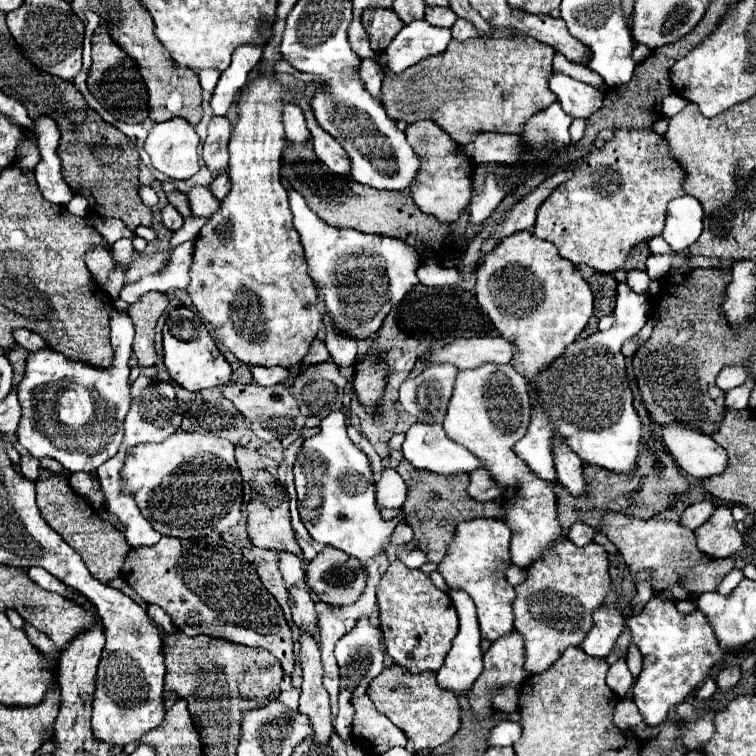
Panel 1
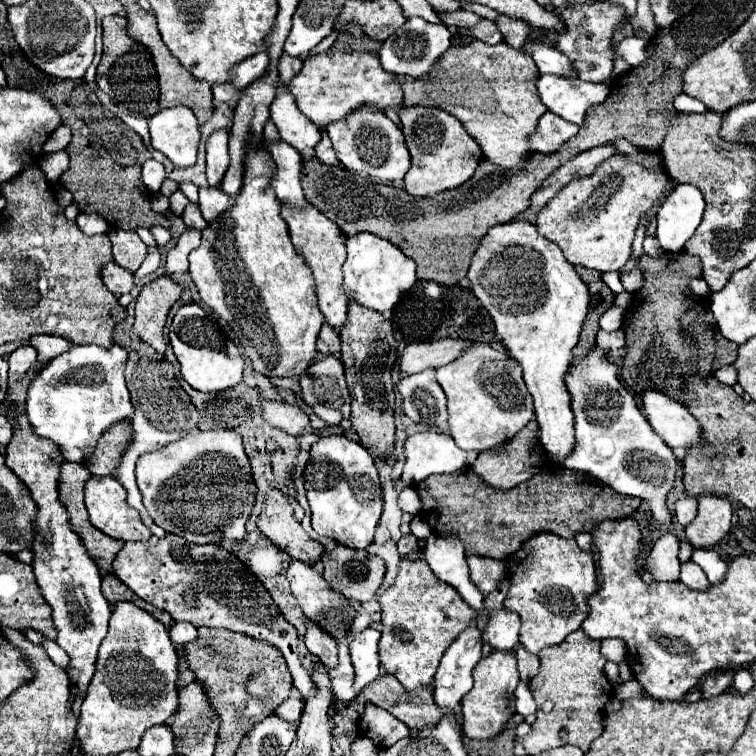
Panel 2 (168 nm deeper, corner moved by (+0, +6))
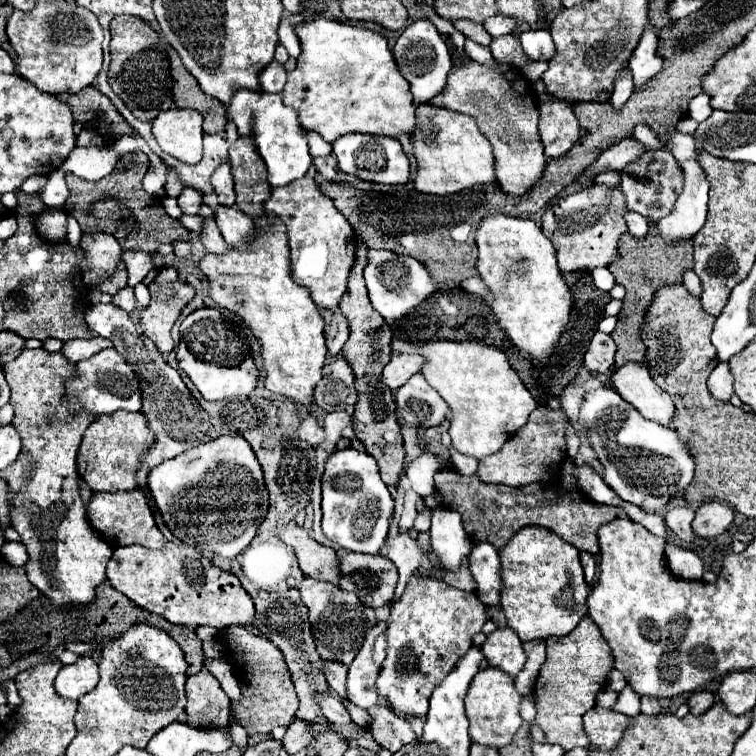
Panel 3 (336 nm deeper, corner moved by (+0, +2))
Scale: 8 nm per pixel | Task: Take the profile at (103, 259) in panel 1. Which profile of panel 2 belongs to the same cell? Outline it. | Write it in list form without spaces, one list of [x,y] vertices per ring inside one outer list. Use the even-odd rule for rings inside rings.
[[[109,261],[103,267],[103,283],[113,295],[129,293],[133,287],[133,273],[127,273],[121,265],[115,265],[115,261]]]

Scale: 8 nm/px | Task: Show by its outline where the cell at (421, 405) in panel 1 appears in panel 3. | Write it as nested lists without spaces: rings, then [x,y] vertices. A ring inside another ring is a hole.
[[[415,373],[407,385],[403,385],[395,395],[397,409],[403,411],[403,419],[415,427],[441,425],[449,413],[447,403],[439,393],[425,381],[421,373]]]

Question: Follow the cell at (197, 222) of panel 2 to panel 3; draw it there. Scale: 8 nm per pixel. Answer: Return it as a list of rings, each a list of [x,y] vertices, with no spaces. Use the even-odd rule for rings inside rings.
[[[203,219],[203,231],[201,231],[201,241],[209,253],[223,255],[229,253],[229,245],[223,241],[217,225],[213,219]]]

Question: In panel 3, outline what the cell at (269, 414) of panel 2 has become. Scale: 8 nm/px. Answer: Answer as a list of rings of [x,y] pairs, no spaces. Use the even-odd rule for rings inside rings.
[[[307,417],[301,427],[299,427],[299,437],[307,443],[311,443],[313,447],[317,447],[323,439],[325,439],[325,431],[323,427],[315,421],[315,417]]]

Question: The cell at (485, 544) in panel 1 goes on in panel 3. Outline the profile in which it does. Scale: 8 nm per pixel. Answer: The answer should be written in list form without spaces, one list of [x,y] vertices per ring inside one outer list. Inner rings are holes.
[[[497,629],[491,635],[487,635],[485,645],[481,647],[481,653],[489,661],[491,667],[497,667],[505,671],[509,677],[517,677],[517,673],[525,665],[525,651],[523,645],[513,629]]]

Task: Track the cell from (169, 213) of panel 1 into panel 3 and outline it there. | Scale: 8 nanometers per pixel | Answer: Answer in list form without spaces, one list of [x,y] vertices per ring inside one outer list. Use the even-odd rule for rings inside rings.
[[[185,187],[177,201],[179,201],[179,207],[183,209],[183,213],[187,213],[187,215],[199,215],[199,209],[203,205],[203,193],[199,189]]]

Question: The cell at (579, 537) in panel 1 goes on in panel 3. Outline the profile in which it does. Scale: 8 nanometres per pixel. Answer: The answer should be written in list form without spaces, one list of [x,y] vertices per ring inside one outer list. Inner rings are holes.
[[[581,553],[581,565],[585,569],[585,581],[589,585],[593,585],[593,577],[595,577],[595,559],[589,553]]]

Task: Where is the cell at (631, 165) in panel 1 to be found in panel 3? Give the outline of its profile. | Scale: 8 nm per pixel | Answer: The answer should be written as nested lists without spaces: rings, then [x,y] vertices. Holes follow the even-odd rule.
[[[591,185],[549,207],[543,215],[541,229],[555,247],[559,269],[567,273],[581,269],[589,271],[593,267],[607,267],[617,257],[619,235],[627,231],[627,225],[621,215],[621,211],[625,209],[627,207],[621,189],[609,189],[603,185]]]

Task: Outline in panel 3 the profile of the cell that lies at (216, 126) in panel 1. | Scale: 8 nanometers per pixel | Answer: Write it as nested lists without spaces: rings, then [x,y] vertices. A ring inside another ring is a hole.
[[[223,163],[223,165],[217,167],[217,171],[211,177],[211,183],[215,187],[219,205],[233,207],[235,205],[235,191],[233,191],[233,177],[231,177],[229,163]]]

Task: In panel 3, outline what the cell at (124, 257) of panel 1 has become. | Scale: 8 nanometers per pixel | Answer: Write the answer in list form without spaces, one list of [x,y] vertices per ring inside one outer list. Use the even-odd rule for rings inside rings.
[[[123,251],[123,263],[129,273],[129,287],[135,287],[153,269],[151,255],[143,251]]]

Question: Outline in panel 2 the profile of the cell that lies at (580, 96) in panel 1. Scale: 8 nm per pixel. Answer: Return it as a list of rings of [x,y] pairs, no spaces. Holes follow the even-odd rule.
[[[525,43],[523,49],[535,59],[535,63],[543,75],[551,73],[551,75],[557,75],[557,77],[563,77],[569,81],[577,79],[577,73],[571,69],[569,59],[559,49],[545,47],[539,43]]]

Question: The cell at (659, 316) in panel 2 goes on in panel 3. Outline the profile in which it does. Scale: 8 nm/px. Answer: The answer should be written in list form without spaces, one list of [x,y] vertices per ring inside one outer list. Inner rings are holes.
[[[649,221],[649,233],[643,239],[633,237],[631,233],[623,233],[619,239],[619,257],[609,265],[609,271],[615,275],[615,283],[625,287],[623,307],[617,315],[617,327],[611,333],[617,343],[615,365],[623,365],[625,361],[645,361],[645,345],[639,337],[639,327],[645,319],[645,311],[653,301],[655,289],[665,283],[681,283],[683,271],[693,265],[693,241],[675,241],[675,245],[667,245],[659,237],[659,229],[655,221]]]

